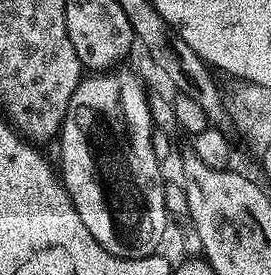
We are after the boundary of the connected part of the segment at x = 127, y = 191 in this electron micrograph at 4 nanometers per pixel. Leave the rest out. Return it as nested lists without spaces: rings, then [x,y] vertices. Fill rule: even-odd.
[[[111,69],[101,73],[87,74],[82,82],[78,84],[76,93],[72,93],[72,101],[68,101],[68,109],[66,110],[66,116],[62,122],[62,130],[60,132],[60,140],[62,139],[60,178],[62,184],[66,186],[66,192],[72,197],[72,205],[76,205],[76,213],[80,213],[80,221],[84,221],[85,227],[88,228],[88,233],[92,233],[92,237],[96,241],[100,241],[100,245],[104,245],[104,249],[108,249],[108,253],[112,253],[116,257],[135,259],[136,257],[153,255],[161,248],[158,246],[161,245],[162,238],[166,235],[166,222],[168,222],[166,202],[164,201],[166,183],[164,178],[162,179],[163,164],[156,157],[156,153],[152,153],[152,137],[156,128],[152,121],[152,113],[150,112],[148,97],[146,96],[147,84],[142,84],[142,79],[136,72],[122,70]]]

